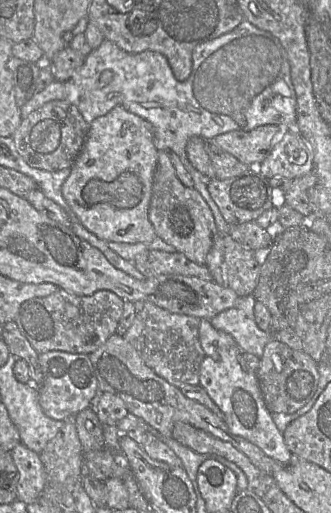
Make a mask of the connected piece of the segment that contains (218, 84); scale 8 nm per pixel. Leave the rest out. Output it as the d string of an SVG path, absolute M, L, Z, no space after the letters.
M247 20L232 31L196 46L192 53L192 72L186 81L174 77L161 53L128 53L104 39L86 56L83 65L69 80L54 80L44 90L35 93L20 108L22 119L54 100L75 105L89 125L116 106L123 106L151 123L156 149L179 156L192 177L194 188L209 205L220 234L229 234L230 226L202 181L203 174L188 160L187 141L193 136L214 139L229 131L251 131L262 125L289 129L294 128L296 121L296 95L286 50L275 36Z

